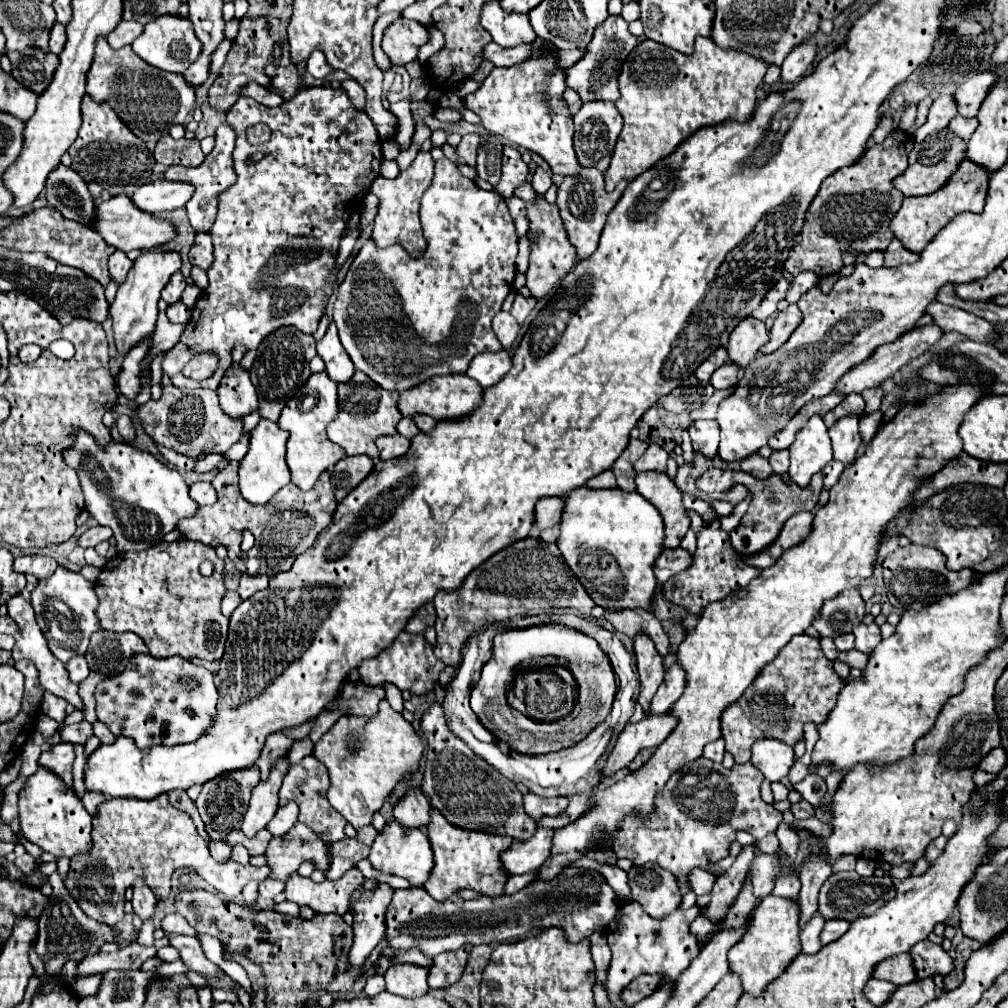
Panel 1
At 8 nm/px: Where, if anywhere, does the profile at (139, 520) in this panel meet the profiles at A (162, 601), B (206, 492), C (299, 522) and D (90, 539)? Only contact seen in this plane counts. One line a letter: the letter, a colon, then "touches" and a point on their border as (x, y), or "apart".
A: touches (141, 550)
B: touches (191, 497)
C: touches (186, 516)
D: touches (107, 527)

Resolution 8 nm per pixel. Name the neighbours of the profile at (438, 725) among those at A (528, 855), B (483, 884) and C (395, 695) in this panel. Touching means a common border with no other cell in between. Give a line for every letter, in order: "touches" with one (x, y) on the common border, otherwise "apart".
A: touches (528, 837)
B: touches (467, 828)
C: apart

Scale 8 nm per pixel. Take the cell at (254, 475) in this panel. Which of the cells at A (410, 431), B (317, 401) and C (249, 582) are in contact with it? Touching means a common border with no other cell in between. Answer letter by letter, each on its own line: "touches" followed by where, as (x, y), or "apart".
A: apart
B: touches (286, 449)
C: apart

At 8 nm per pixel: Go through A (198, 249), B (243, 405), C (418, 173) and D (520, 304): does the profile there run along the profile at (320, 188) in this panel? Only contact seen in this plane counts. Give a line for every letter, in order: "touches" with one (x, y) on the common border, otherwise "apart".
A: touches (212, 250)
B: touches (222, 377)
C: touches (371, 183)
D: apart

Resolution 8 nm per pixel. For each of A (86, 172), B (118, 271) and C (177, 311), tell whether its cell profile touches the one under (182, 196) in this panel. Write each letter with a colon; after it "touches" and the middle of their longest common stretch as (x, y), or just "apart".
A: touches (138, 187)
B: apart
C: apart

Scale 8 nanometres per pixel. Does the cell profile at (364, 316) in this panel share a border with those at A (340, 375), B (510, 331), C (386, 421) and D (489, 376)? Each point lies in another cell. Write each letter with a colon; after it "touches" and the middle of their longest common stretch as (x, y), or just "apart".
A: touches (347, 353)
B: touches (493, 330)
C: touches (387, 389)
D: touches (479, 354)

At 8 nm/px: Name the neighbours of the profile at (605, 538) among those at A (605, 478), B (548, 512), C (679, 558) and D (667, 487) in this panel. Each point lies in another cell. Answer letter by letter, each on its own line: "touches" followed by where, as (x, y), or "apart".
A: touches (599, 488)
B: touches (561, 512)
C: touches (653, 566)
D: touches (657, 511)

